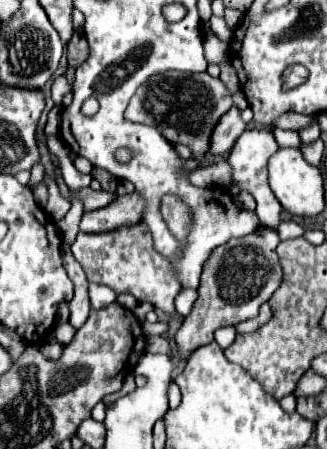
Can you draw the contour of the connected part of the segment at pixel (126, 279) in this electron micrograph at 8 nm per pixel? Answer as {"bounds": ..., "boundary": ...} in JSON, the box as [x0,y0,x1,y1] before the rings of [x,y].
{"bounds":[72,223,182,315],"boundary":[[[146,223],[118,227],[104,233],[78,233],[72,243],[72,255],[82,265],[88,283],[100,283],[116,293],[132,293],[140,303],[150,303],[160,311],[174,315],[174,297],[182,285],[174,271],[174,263],[154,249]]]}

